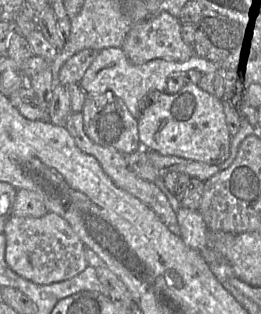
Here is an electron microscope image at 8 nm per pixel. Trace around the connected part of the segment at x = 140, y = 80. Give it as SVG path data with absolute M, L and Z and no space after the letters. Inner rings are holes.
M106 48L96 52L93 62L79 84L86 94L111 92L125 104L132 116L138 119L154 93L166 93L167 79L170 75L190 70L207 74L219 69L220 66L195 55L184 62L155 59L141 65L134 65L128 60L121 48Z

